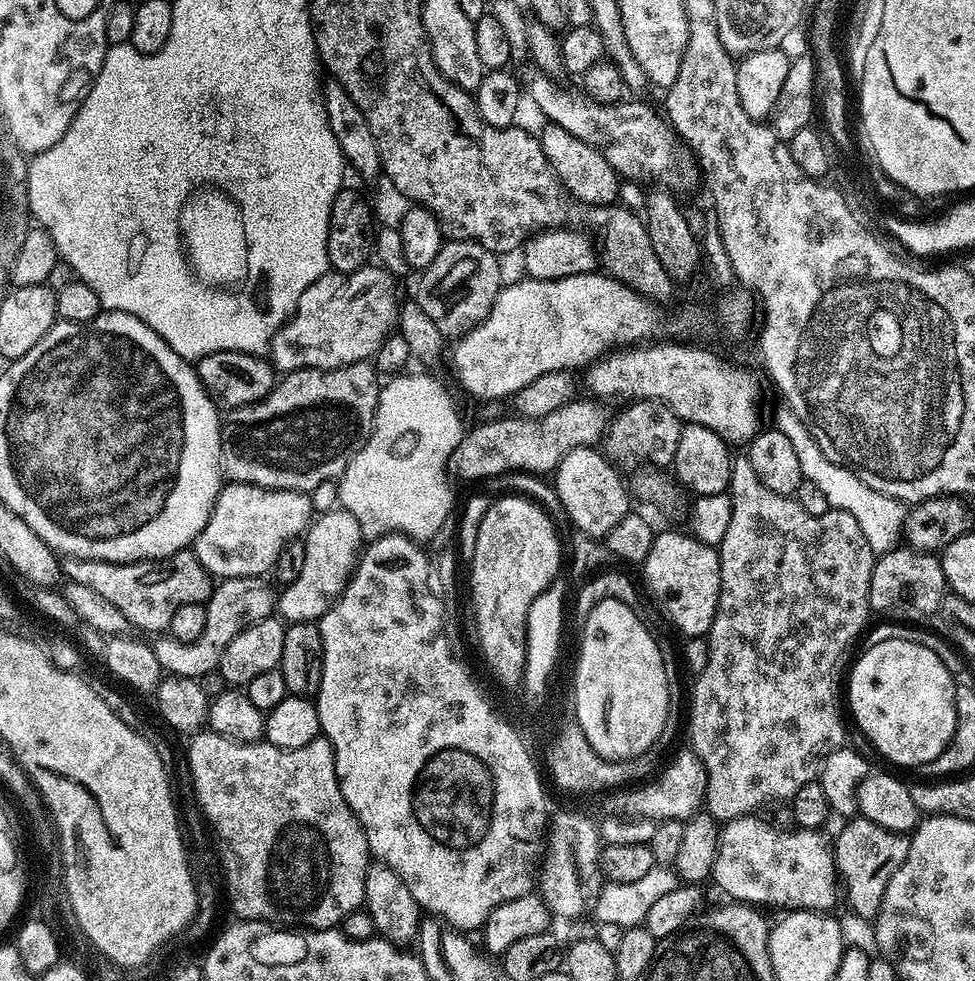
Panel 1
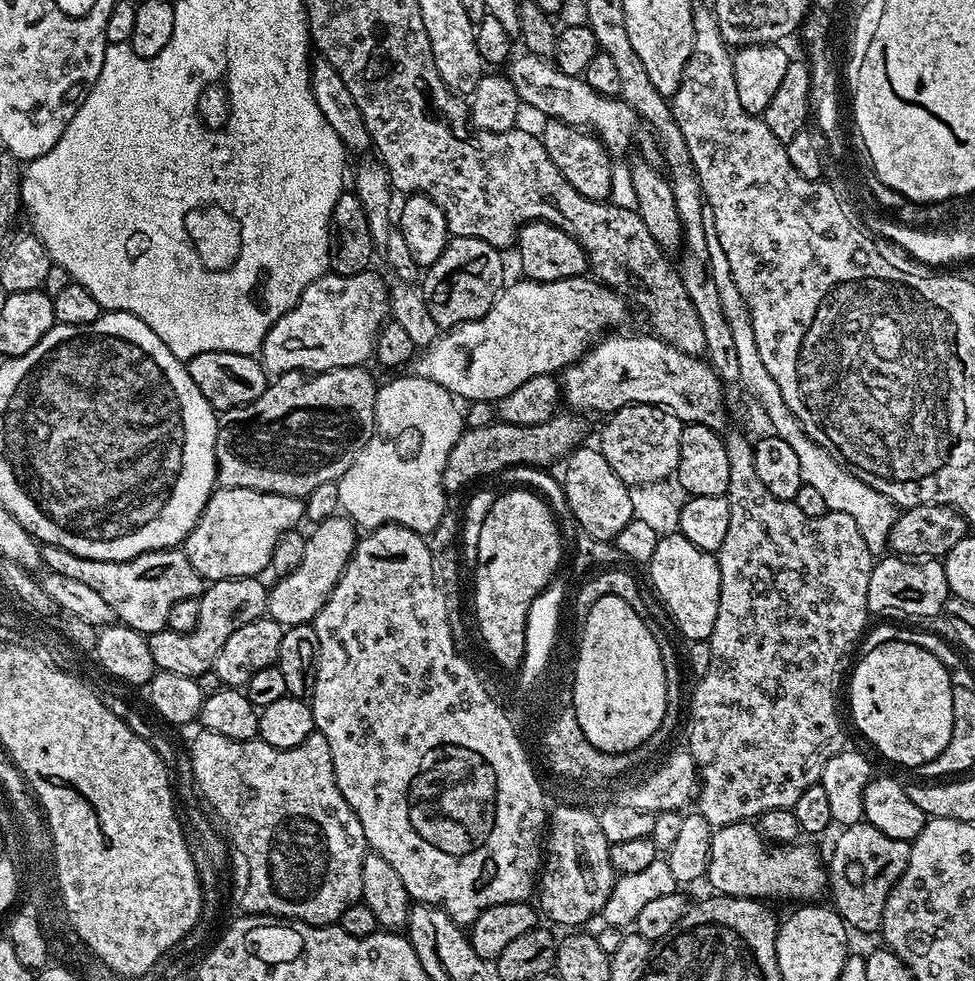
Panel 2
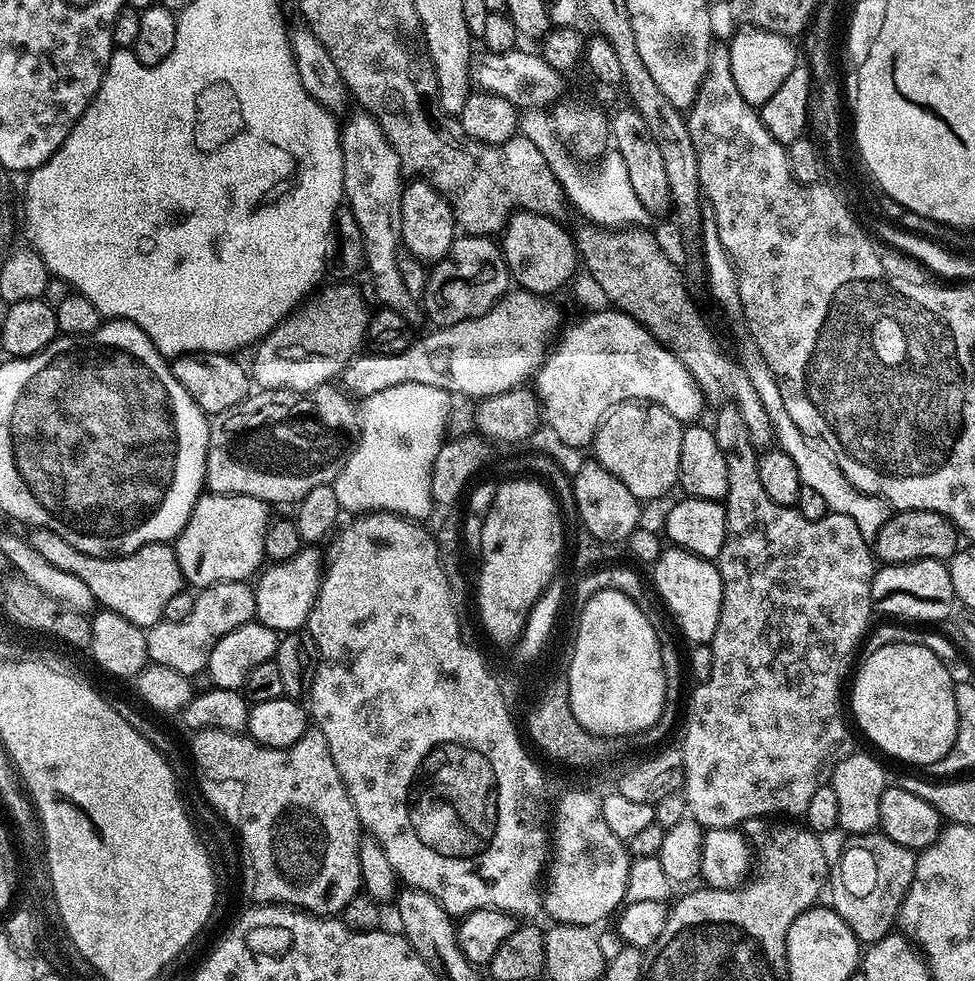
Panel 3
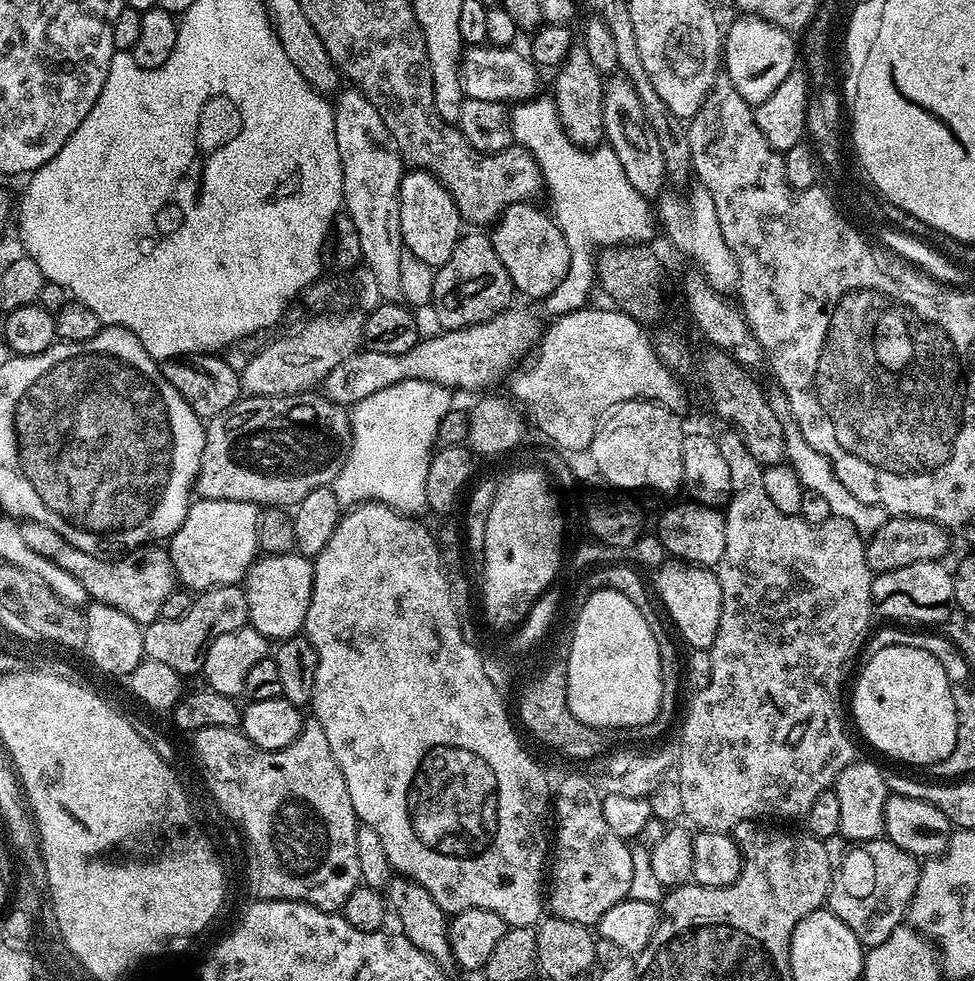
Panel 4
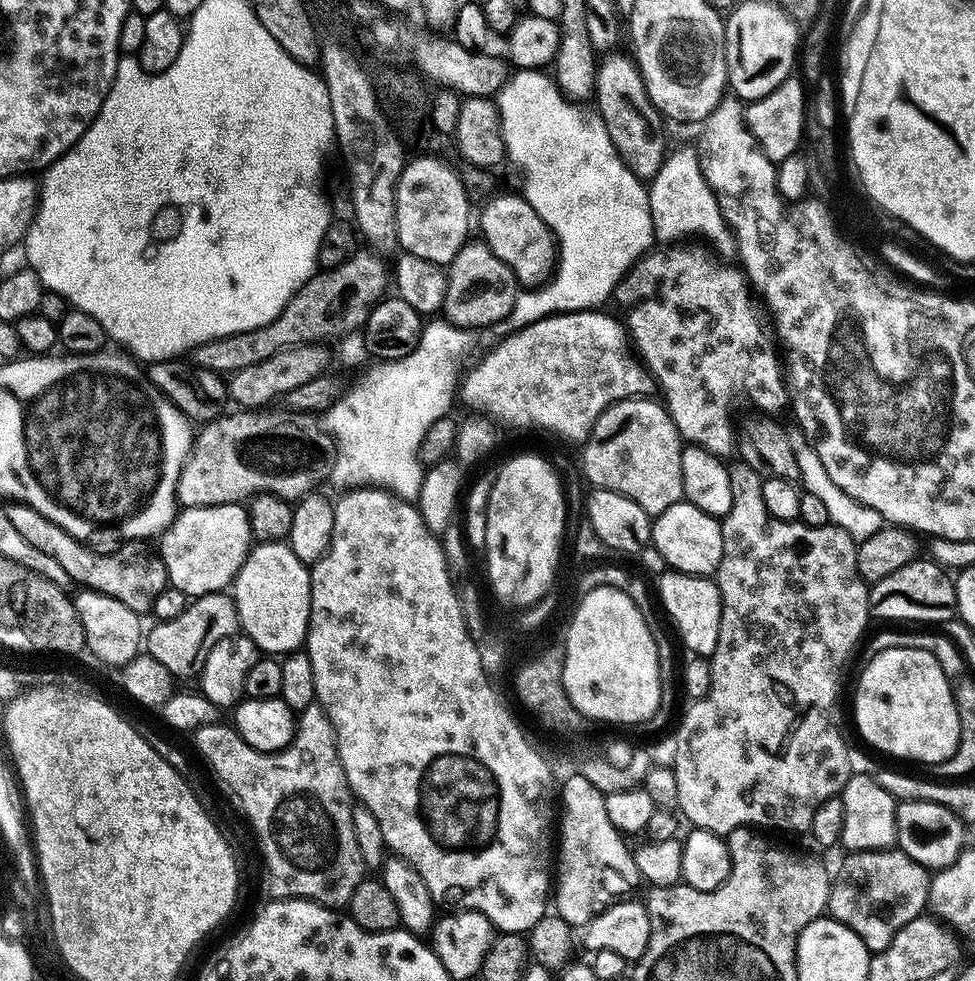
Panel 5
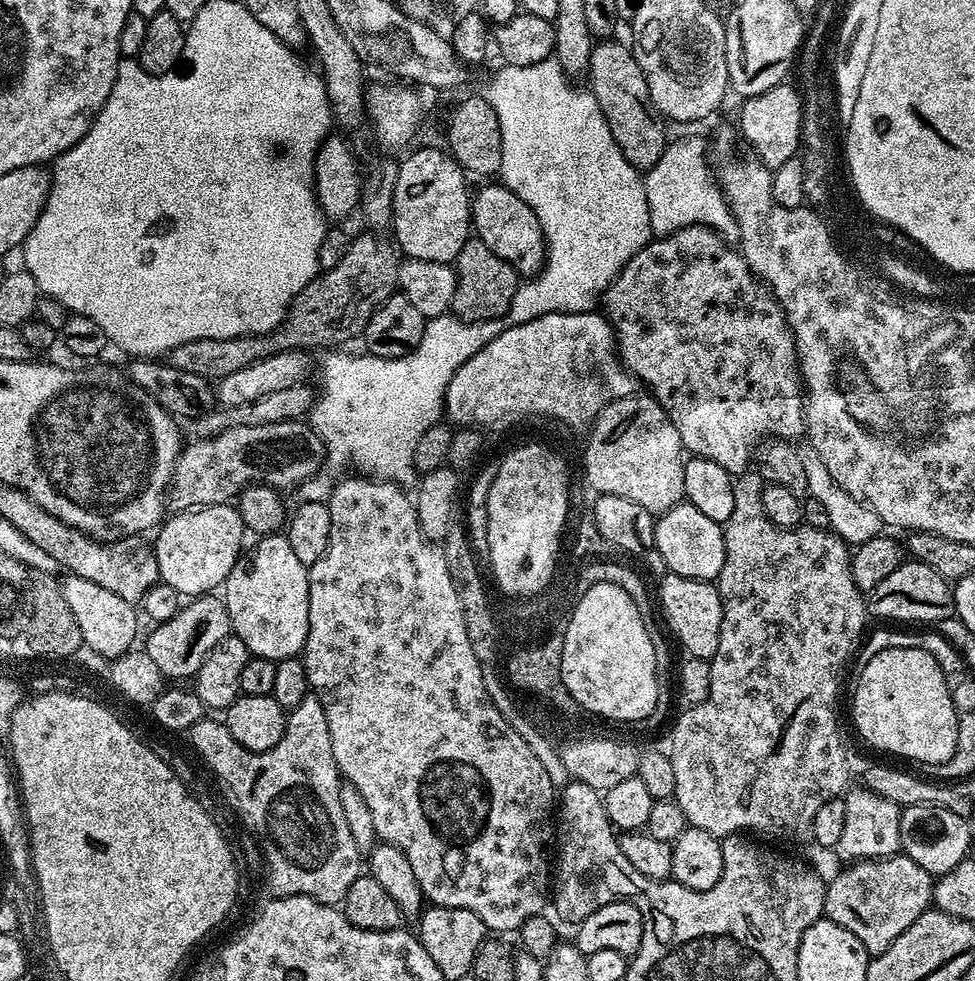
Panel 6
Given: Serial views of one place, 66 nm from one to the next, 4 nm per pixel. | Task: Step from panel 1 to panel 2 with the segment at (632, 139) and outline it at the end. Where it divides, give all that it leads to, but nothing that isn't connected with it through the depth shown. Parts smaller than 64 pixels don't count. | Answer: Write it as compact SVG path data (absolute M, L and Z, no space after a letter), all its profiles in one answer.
M517 55L507 65L509 68L506 68L508 81L514 86L514 90L518 90L521 104L529 104L547 118L561 120L572 128L590 130L591 135L604 143L604 149L613 158L619 158L631 146L632 135L642 128L642 121L627 102L621 98L598 94L583 78L560 72L555 63L547 59L521 55Z

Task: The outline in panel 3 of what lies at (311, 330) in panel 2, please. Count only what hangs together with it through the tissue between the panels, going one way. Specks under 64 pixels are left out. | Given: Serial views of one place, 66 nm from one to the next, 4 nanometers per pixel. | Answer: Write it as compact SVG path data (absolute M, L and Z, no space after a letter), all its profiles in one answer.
M332 282L329 283L329 288L321 287L311 299L301 303L295 311L285 316L263 340L255 345L256 357L253 358L252 364L250 363L250 375L261 389L289 388L295 392L309 392L335 381L335 376L337 379L343 373L361 351L360 344L362 348L365 343L370 315L370 307L368 308L367 302L364 301L363 294L352 284L355 283Z

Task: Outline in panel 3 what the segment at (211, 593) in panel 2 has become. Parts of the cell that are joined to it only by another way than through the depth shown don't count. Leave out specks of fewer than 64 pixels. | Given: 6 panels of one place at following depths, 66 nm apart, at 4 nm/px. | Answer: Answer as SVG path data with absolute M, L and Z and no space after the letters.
M231 580L199 589L194 610L190 610L190 615L182 618L182 622L163 619L145 631L149 661L158 666L170 666L170 670L178 670L178 674L192 677L207 669L214 646L218 646L218 642L226 638L230 630L238 630L238 626L253 623L255 615L256 589L251 583Z

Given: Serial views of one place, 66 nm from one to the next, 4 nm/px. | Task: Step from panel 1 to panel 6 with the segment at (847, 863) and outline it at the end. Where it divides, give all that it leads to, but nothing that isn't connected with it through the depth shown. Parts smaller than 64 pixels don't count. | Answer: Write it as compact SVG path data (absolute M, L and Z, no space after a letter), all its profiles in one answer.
M903 854L857 860L844 866L824 890L824 916L850 930L869 954L886 951L934 900L934 878Z

